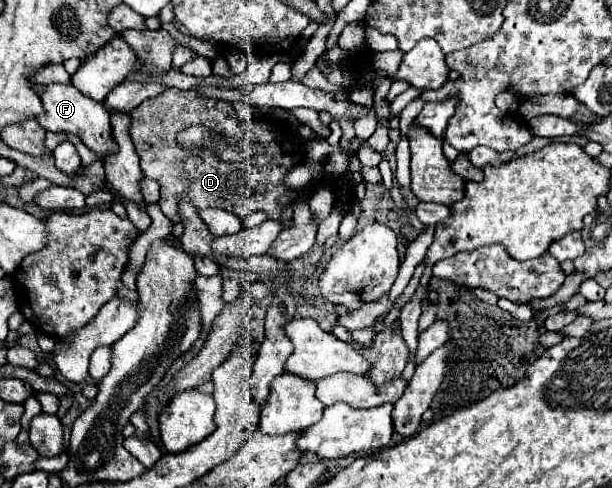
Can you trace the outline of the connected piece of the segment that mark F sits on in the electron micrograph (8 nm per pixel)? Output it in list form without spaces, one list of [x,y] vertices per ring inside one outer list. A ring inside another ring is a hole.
[[[50,84],[50,86],[44,88],[44,92],[40,94],[40,98],[42,98],[44,114],[38,116],[36,120],[38,120],[38,124],[44,130],[48,130],[48,132],[76,134],[100,158],[108,156],[110,152],[116,152],[116,144],[114,144],[114,138],[112,138],[110,112],[104,108],[102,102],[90,100],[78,88],[74,88],[72,84],[68,84],[68,86],[64,86],[64,84]]]

